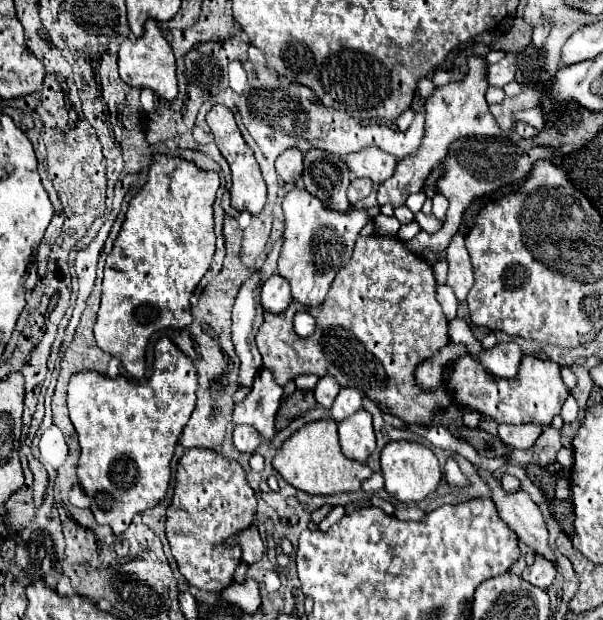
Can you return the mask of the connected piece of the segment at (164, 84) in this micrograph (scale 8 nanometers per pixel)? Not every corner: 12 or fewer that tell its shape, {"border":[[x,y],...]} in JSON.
{"border":[[156,20],[120,44],[120,78],[164,100],[178,94],[176,58]]}

